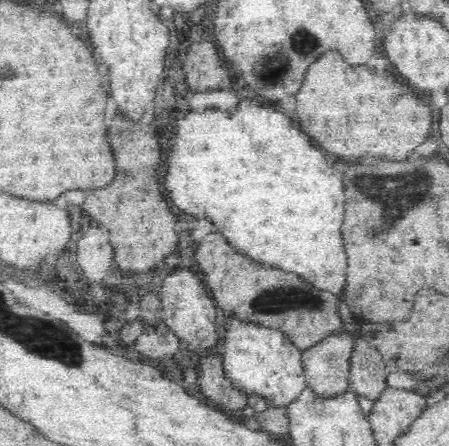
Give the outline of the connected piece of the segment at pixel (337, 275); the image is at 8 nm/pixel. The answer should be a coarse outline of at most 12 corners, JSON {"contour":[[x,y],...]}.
{"contour":[[283,110],[176,122],[166,190],[343,294],[344,182]]}

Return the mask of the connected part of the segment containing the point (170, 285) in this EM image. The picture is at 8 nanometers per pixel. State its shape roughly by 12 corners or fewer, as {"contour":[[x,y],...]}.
{"contour":[[192,268],[159,290],[163,320],[184,347],[214,350],[218,306]]}

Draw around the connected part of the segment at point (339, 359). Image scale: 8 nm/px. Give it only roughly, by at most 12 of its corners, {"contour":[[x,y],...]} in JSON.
{"contour":[[361,321],[343,324],[303,351],[307,386],[318,396],[349,388]]}

